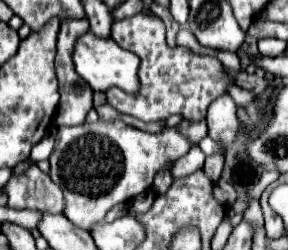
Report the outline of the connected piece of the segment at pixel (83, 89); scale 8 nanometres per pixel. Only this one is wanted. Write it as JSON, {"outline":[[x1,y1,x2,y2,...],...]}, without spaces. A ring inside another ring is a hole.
{"outline":[[66,18,58,34,56,76,60,82,60,104,56,110,58,126,84,124,86,114,92,110,92,88,84,84,72,68,72,44,80,32,88,30,86,18]]}

